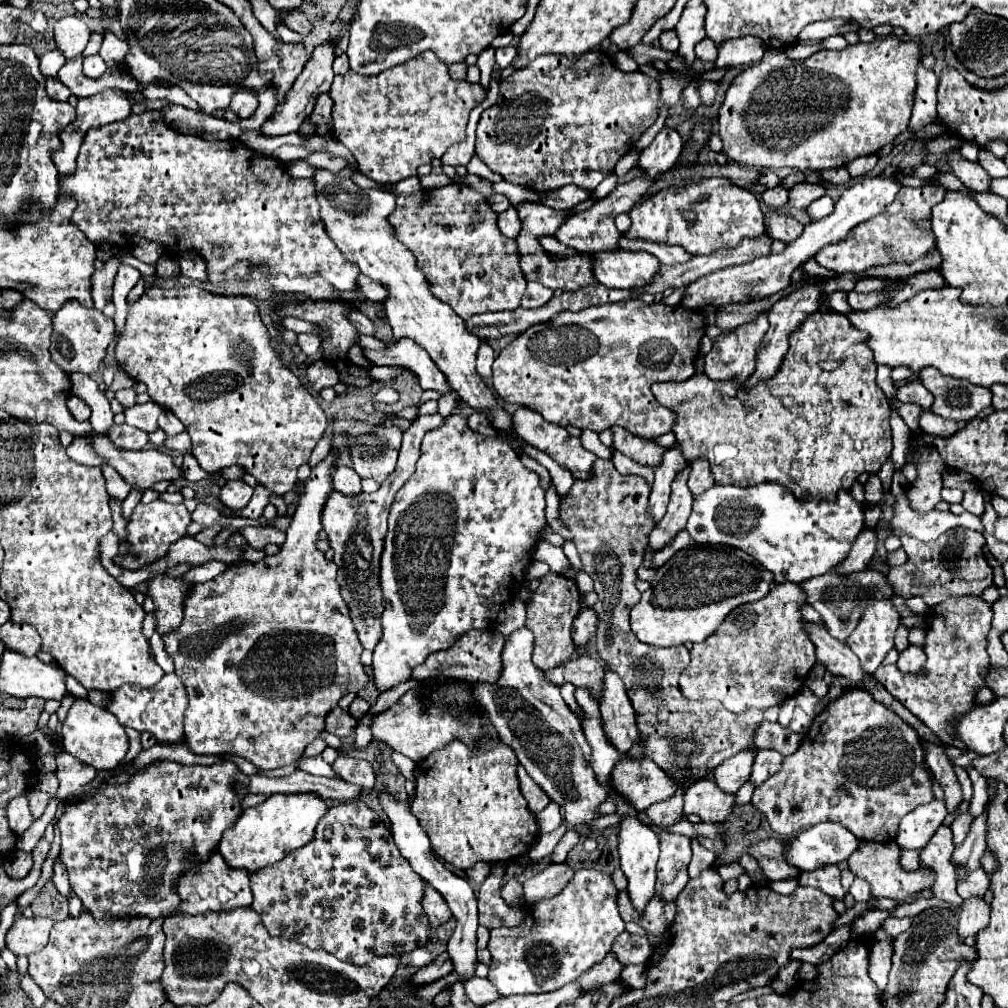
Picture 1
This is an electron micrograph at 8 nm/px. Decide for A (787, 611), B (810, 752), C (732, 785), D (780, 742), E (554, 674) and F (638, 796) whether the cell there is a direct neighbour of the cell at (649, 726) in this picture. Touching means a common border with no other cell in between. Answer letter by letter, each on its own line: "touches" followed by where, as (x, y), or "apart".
A: touches (708, 699)
B: apart
C: touches (731, 757)
D: touches (755, 733)
E: touches (601, 661)
F: touches (668, 775)

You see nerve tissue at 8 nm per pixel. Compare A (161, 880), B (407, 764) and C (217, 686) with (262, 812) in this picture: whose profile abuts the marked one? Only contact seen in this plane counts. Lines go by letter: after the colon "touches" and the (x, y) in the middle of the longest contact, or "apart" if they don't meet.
A: touches (228, 828)
B: apart
C: apart

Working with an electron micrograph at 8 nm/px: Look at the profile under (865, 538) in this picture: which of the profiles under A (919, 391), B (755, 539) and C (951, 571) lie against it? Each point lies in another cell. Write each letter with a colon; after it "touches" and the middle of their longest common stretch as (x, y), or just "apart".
A: apart
B: touches (851, 548)
C: apart

